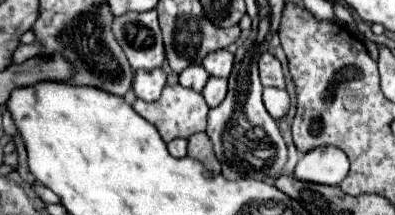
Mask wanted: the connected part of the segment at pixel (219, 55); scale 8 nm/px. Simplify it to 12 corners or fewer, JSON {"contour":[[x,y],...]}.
{"contour":[[227,49],[209,53],[203,67],[211,77],[229,77],[233,55]]}

